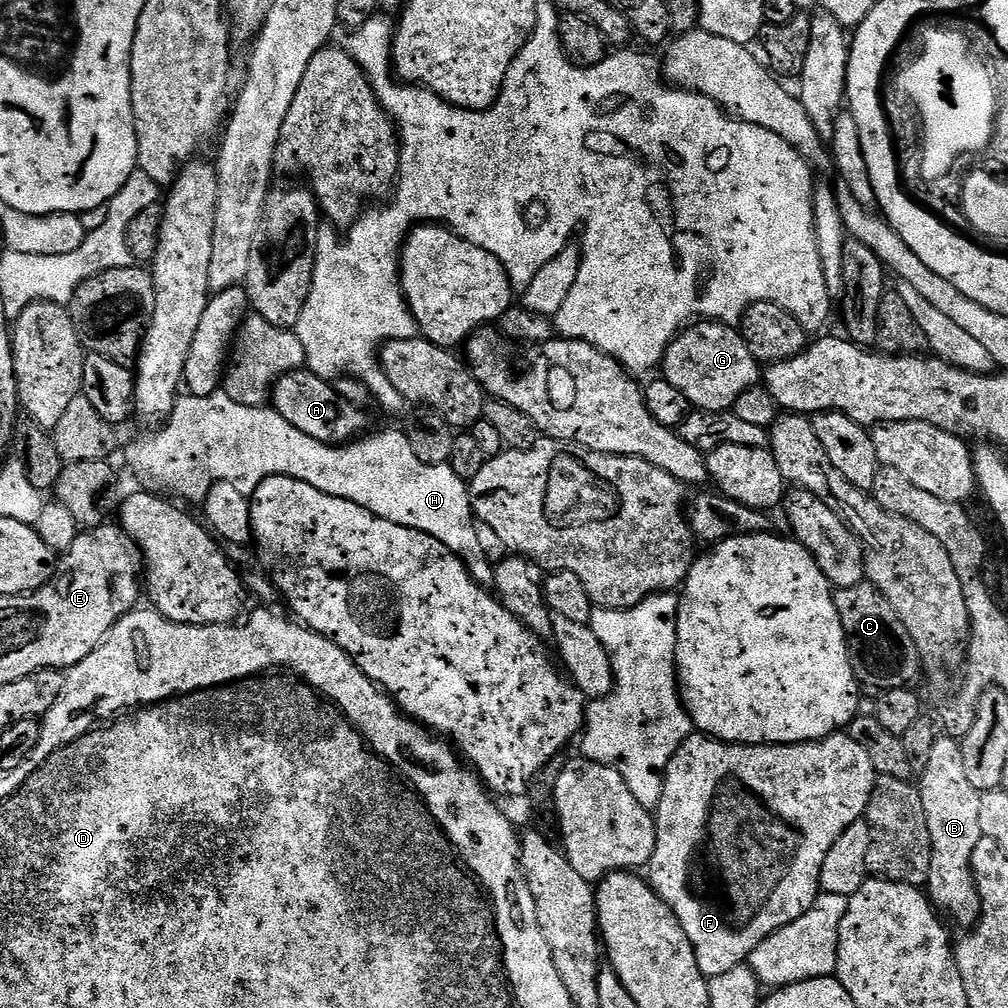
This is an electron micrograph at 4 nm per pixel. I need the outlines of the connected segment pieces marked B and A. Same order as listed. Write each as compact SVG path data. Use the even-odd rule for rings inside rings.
M941 738L932 744L924 773L918 776L922 810L926 814L930 854L930 872L926 895L933 908L949 916L960 930L975 929L980 921L980 895L972 877L974 846L981 840L978 806L980 792L970 786L966 768L962 766L962 750L955 739Z
M307 370L283 376L272 388L270 404L278 415L294 426L294 430L302 430L302 434L323 444L343 446L353 443L369 431L368 416L361 405L340 397L329 381Z

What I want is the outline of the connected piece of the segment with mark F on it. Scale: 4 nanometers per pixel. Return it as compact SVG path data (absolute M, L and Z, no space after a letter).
M693 734L682 742L682 746L678 746L674 758L670 758L668 769L664 772L662 798L654 810L656 845L646 869L646 876L652 889L675 914L686 938L690 940L703 976L711 978L726 974L726 970L741 967L747 961L748 955L766 938L770 938L770 934L782 930L782 926L802 918L802 914L810 910L816 897L821 895L822 862L826 862L830 846L834 846L834 842L842 838L847 828L864 819L864 812L874 794L877 775L874 762L870 762L870 756L864 746L854 742L854 738L846 734L825 736L823 740L811 740L809 744L728 744L724 740Z

